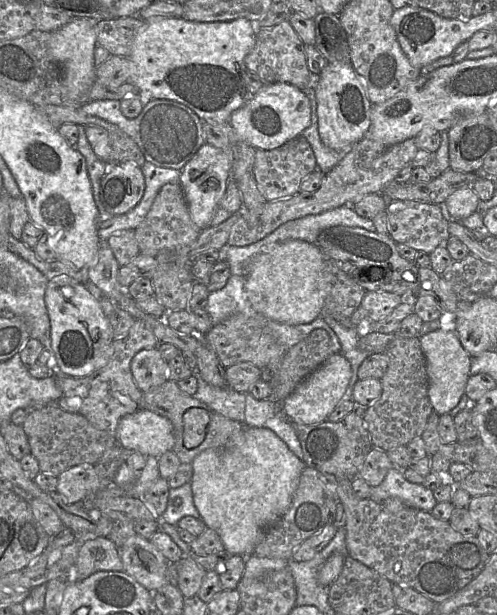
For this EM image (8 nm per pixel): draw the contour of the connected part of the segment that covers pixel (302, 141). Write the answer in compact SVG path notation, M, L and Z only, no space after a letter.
M300 135L273 150L257 149L252 173L264 198L273 202L297 194L301 182L316 169L317 162L312 147L307 139Z

